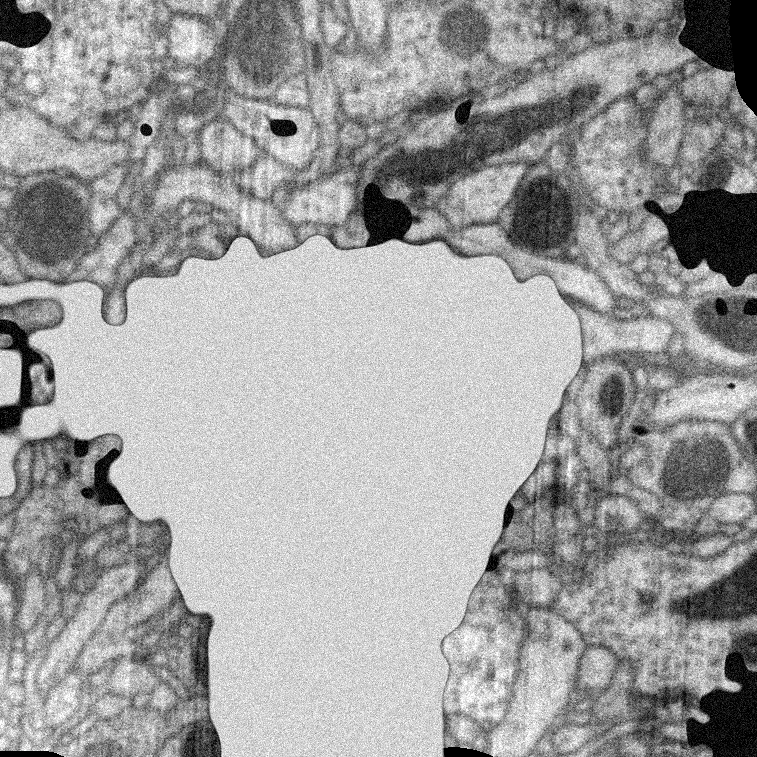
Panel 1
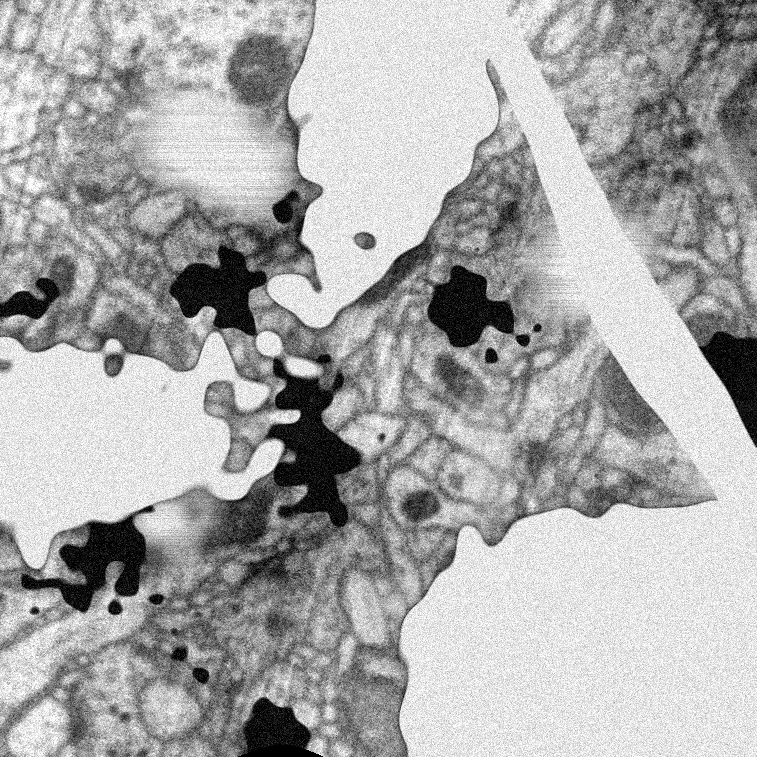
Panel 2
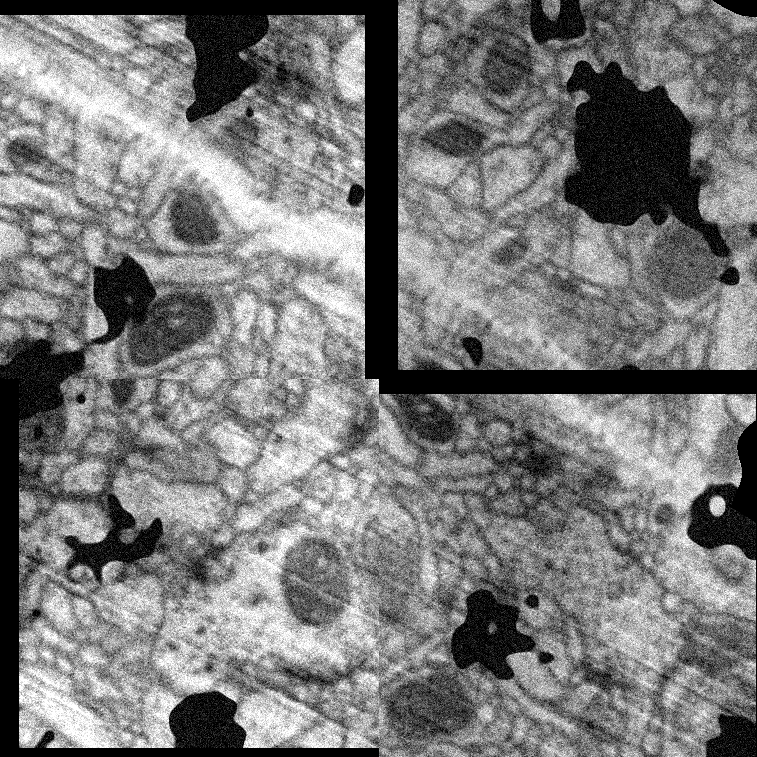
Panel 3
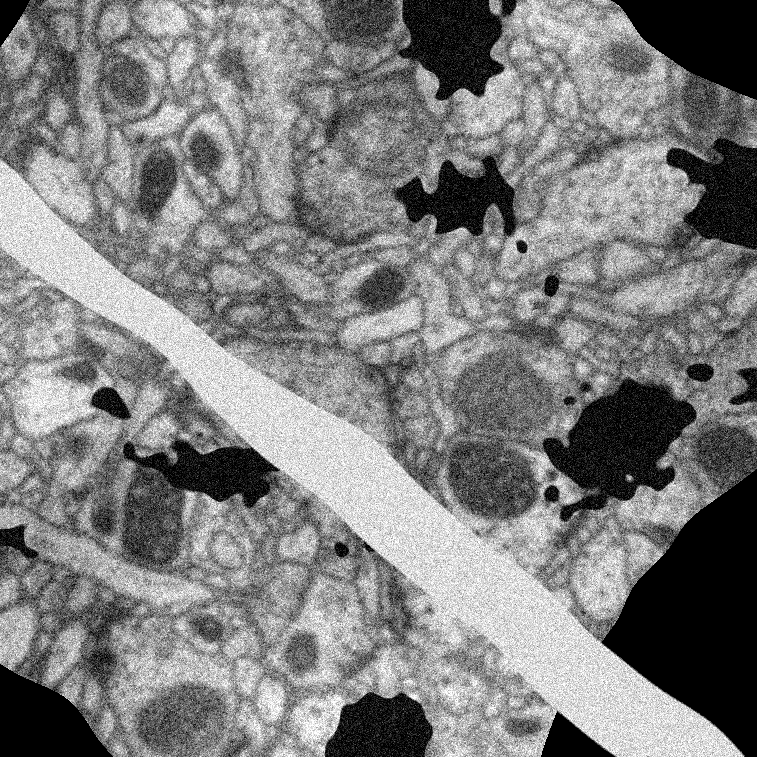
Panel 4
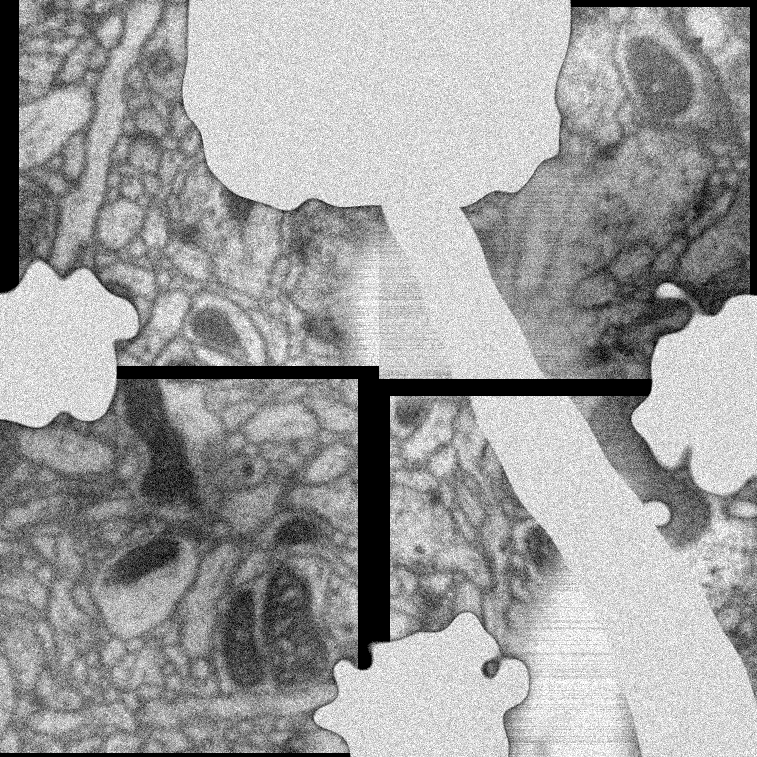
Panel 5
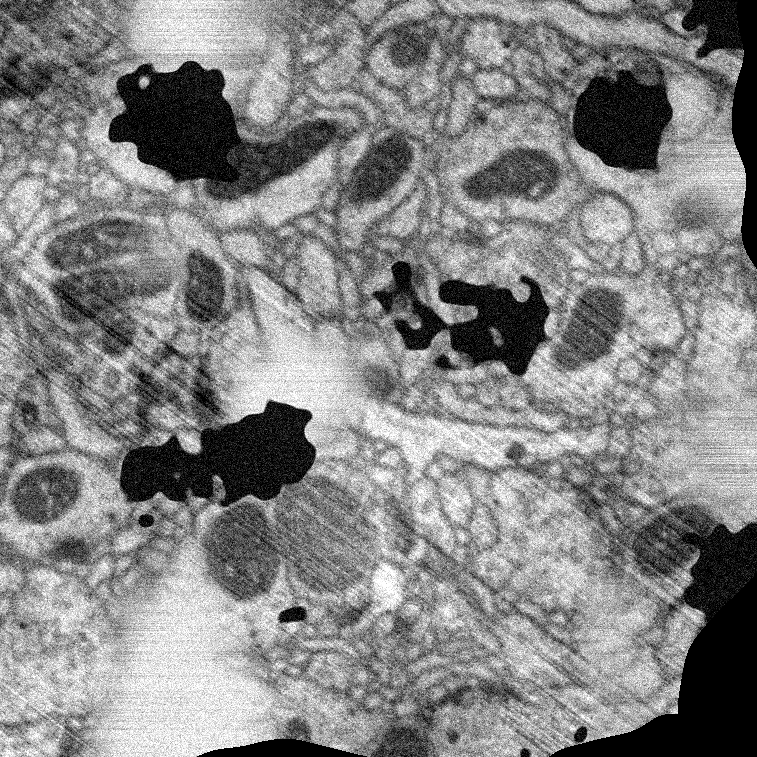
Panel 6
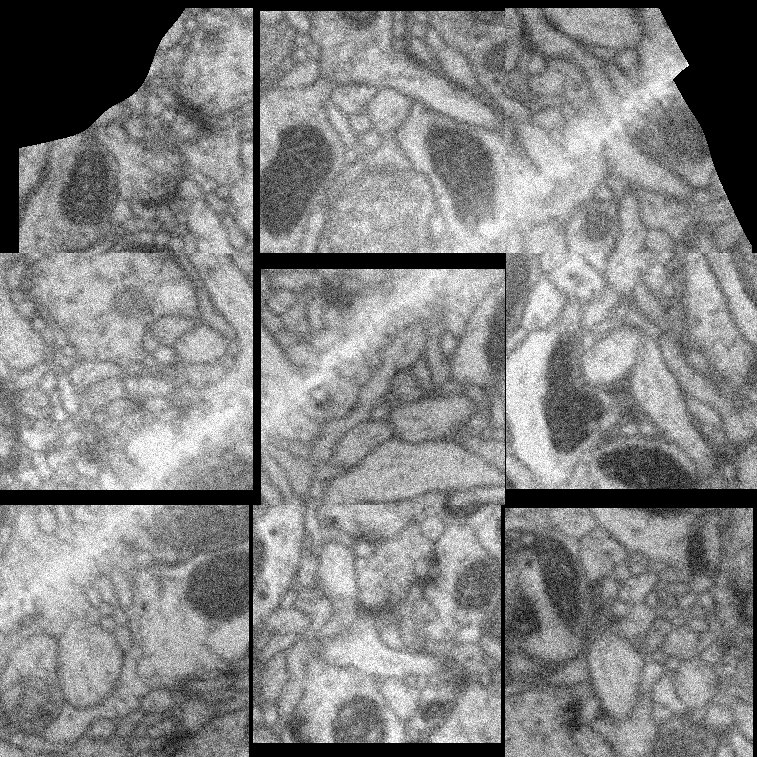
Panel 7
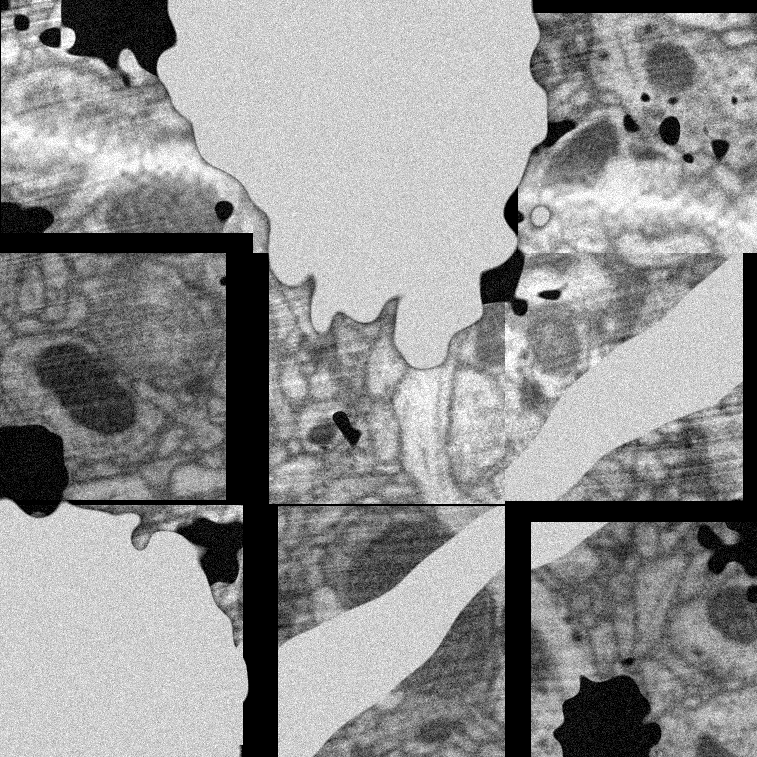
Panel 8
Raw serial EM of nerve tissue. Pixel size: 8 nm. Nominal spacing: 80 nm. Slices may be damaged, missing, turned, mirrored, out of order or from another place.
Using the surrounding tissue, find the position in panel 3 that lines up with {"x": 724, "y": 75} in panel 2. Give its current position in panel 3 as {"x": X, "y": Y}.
{"x": 700, "y": 584}

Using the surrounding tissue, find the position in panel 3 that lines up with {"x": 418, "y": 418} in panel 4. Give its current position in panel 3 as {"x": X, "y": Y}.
{"x": 338, "y": 485}

